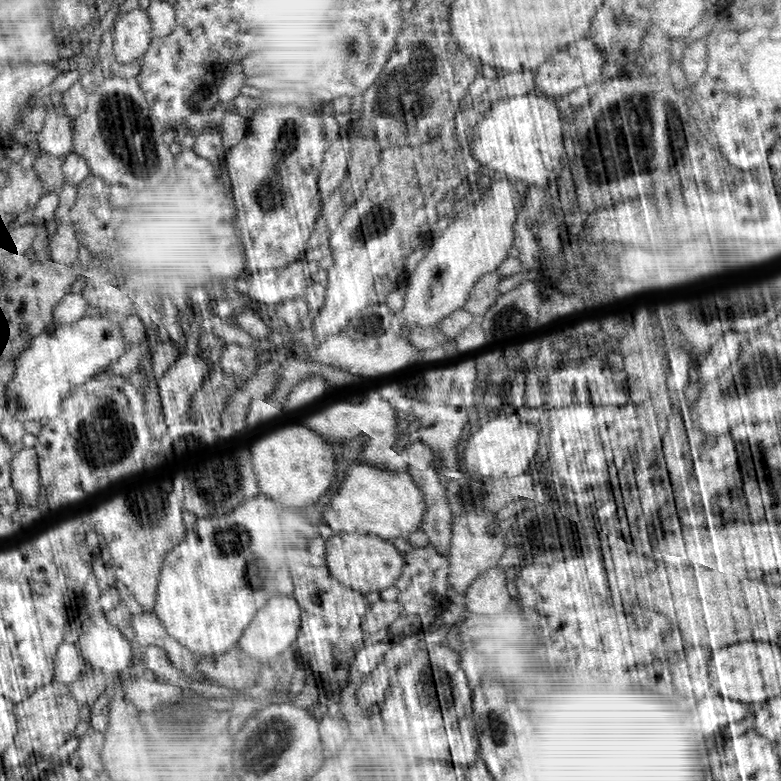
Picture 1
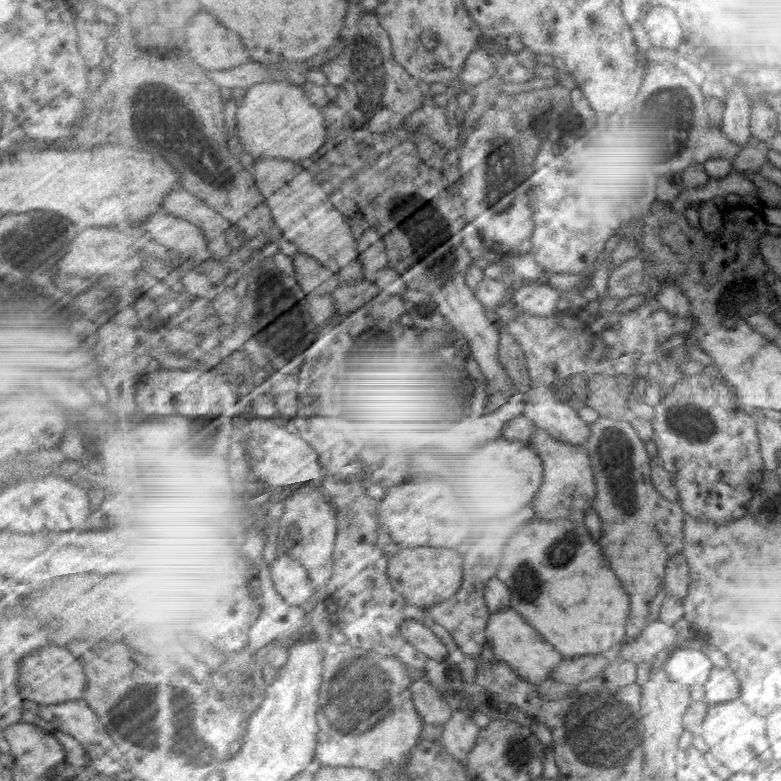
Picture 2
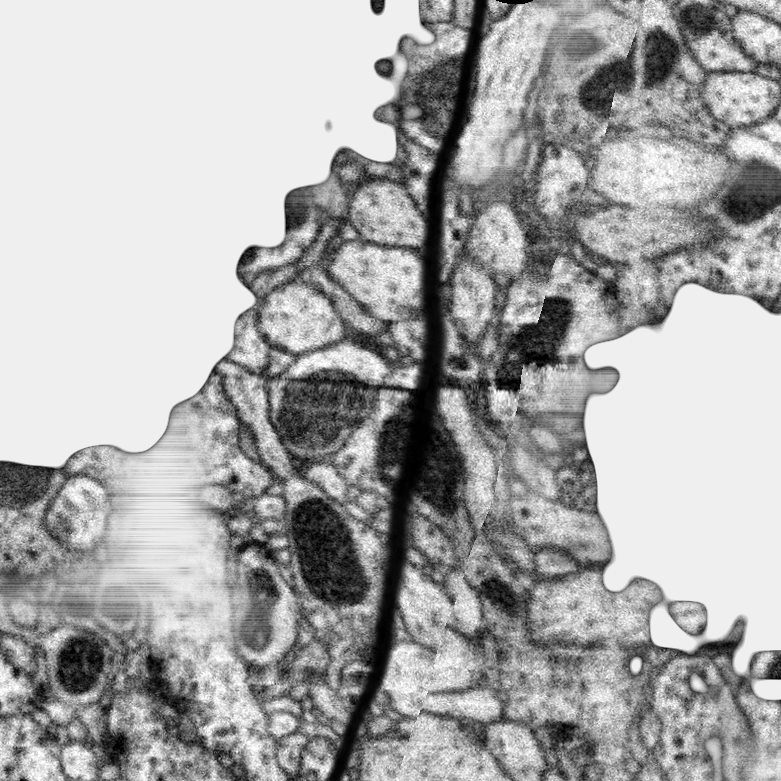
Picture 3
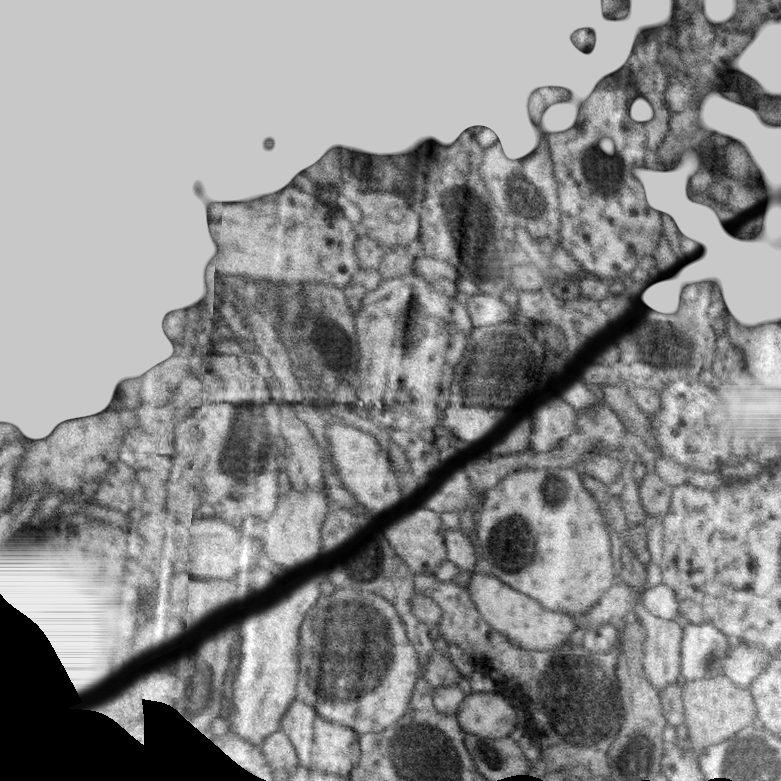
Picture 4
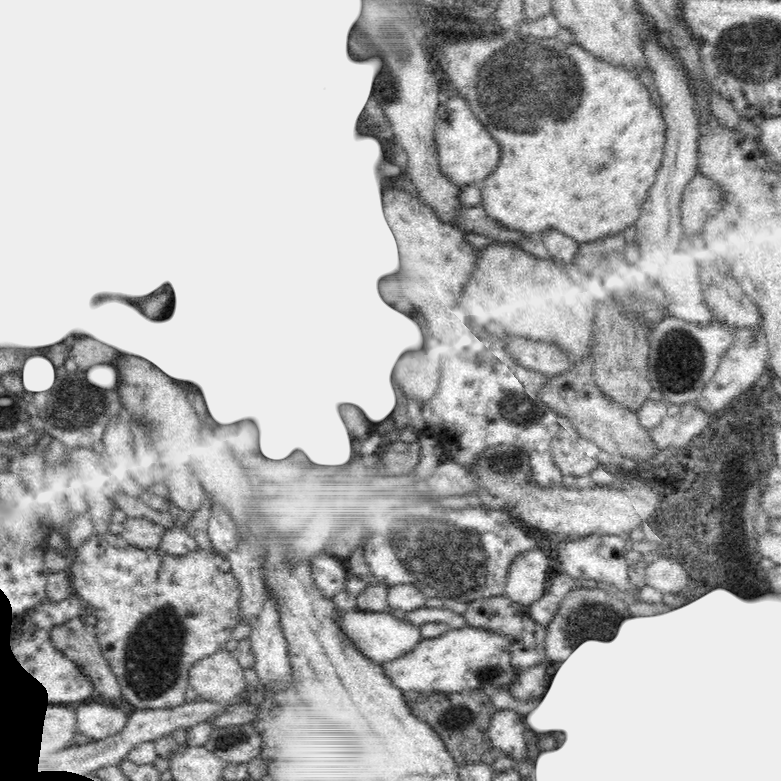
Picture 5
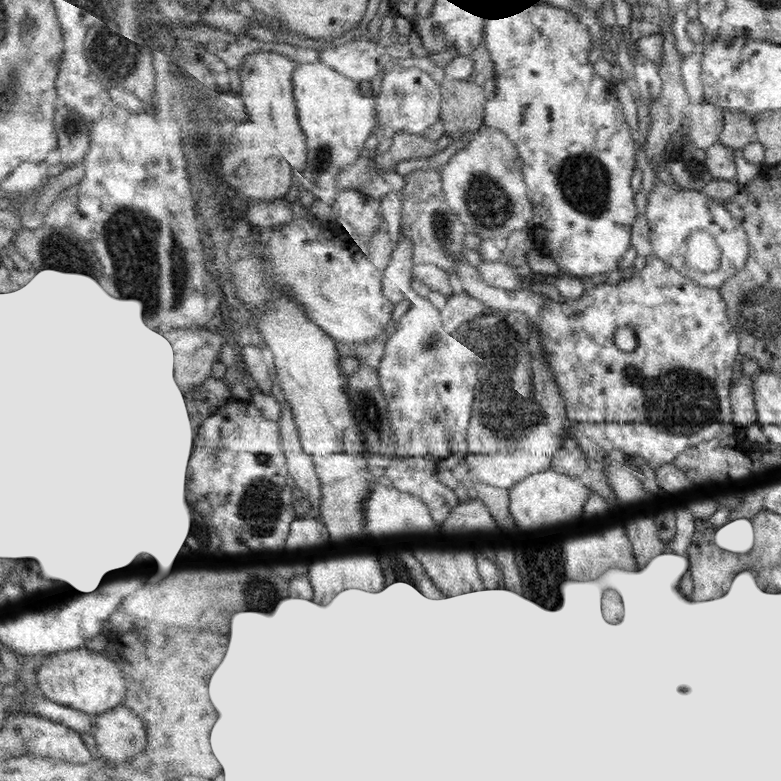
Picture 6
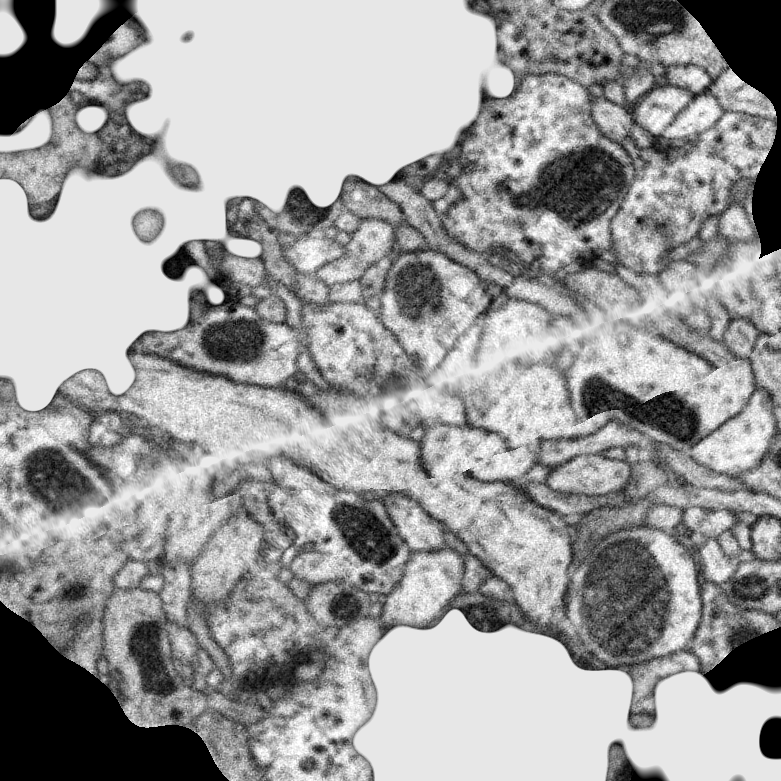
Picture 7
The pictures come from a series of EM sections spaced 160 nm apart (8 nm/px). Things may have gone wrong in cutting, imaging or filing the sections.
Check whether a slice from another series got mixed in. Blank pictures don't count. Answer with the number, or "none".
5

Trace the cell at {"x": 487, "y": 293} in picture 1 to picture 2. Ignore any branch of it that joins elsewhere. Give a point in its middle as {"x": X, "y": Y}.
{"x": 316, "y": 280}

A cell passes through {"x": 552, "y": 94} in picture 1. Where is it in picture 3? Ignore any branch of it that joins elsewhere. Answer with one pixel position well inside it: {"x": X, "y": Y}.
{"x": 516, "y": 749}

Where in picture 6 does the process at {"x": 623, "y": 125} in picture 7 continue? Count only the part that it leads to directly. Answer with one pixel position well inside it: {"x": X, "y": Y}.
{"x": 745, "y": 412}

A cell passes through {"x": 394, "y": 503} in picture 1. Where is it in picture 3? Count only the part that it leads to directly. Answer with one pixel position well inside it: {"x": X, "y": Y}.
{"x": 384, "y": 278}

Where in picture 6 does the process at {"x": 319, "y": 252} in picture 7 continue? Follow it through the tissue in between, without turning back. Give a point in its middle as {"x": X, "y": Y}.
{"x": 677, "y": 389}

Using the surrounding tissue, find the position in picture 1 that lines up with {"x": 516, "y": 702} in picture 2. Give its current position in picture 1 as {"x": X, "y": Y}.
{"x": 262, "y": 691}

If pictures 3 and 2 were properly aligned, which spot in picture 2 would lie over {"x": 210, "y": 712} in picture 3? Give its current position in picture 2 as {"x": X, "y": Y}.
{"x": 539, "y": 81}

